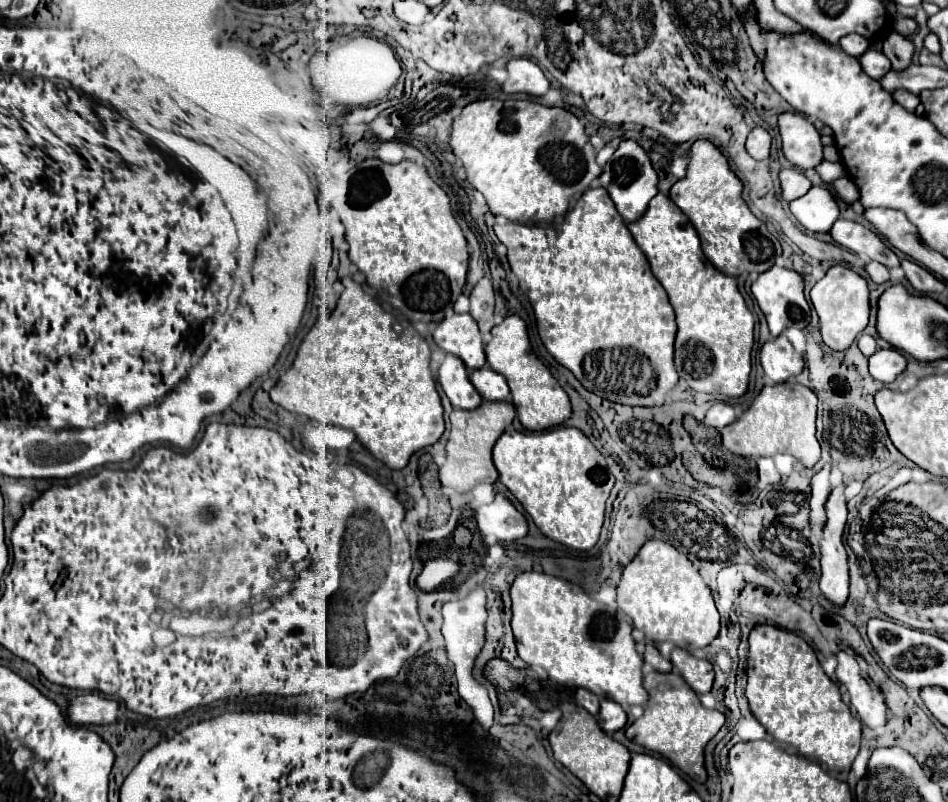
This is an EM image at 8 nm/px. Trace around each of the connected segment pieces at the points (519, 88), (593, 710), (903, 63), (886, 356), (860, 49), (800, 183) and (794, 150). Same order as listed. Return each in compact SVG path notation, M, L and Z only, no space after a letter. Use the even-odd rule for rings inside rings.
M513 59L509 61L507 71L509 79L503 85L505 93L527 93L533 97L543 97L551 89L549 79L541 71L541 67L531 59Z
M577 689L575 691L575 701L585 707L591 715L597 715L599 713L599 697L587 689Z
M891 31L883 39L883 53L889 57L893 71L905 71L911 65L911 57L915 53L915 45L911 39L899 35L897 31Z
M893 347L879 349L877 353L873 353L869 357L869 371L871 371L871 375L877 381L885 383L885 385L895 381L895 377L901 375L905 371L905 367L907 367L907 357L901 351L893 349Z
M845 35L841 41L839 41L839 45L849 53L849 55L855 55L855 57L859 57L859 55L863 55L867 49L869 49L869 41L865 39L865 37L861 37L861 35Z
M795 167L781 169L779 183L781 183L781 195L785 201L793 201L811 189L811 181Z
M779 113L779 135L783 153L799 169L813 169L823 159L823 143L819 131L799 113Z

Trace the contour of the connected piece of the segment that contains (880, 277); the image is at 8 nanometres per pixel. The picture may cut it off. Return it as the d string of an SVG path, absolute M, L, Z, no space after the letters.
M871 261L871 263L865 267L865 271L869 273L869 277L871 277L875 283L885 283L885 281L889 281L889 269L887 269L885 265L881 265L881 263Z

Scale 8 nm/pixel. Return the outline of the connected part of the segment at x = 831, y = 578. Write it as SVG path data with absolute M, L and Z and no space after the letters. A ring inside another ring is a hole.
M827 523L823 527L823 535L819 541L821 549L821 591L823 595L835 603L843 605L849 595L849 565L847 565L847 551L843 547L843 529L845 525Z

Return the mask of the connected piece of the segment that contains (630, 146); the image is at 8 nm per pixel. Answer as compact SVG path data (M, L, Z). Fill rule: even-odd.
M631 139L621 141L619 149L611 155L607 165L603 167L599 181L601 181L601 187L607 189L609 197L613 199L613 203L625 223L637 221L647 211L649 201L657 195L657 173L651 167L649 155L645 153L645 149L637 141L631 141Z

